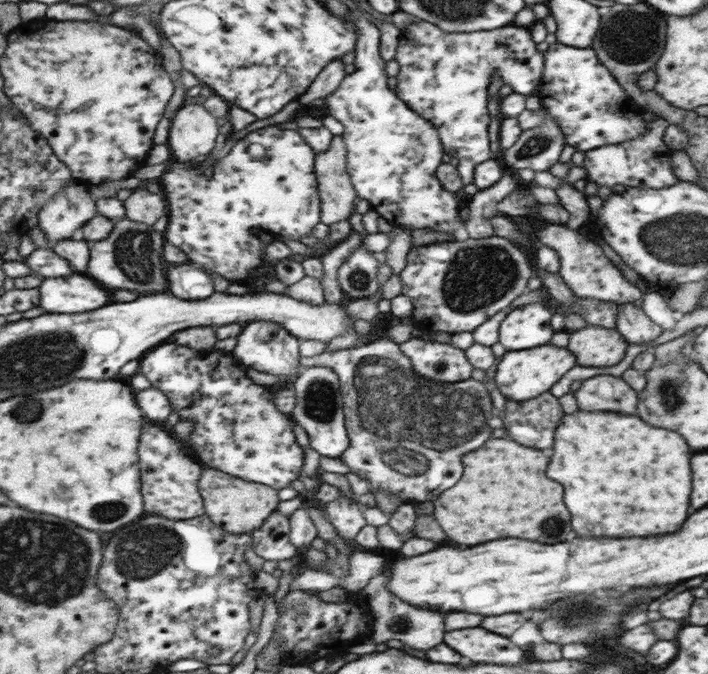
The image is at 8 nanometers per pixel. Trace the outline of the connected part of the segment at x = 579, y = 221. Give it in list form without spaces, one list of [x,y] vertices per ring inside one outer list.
[[[560,184],[554,191],[558,202],[569,213],[569,218],[563,225],[569,226],[570,229],[586,227],[590,208],[585,200],[585,196],[575,190],[571,184]]]

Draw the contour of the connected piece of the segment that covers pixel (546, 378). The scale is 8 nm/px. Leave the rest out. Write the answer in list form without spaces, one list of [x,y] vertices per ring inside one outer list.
[[[539,346],[539,348],[528,348],[519,351],[505,351],[505,356],[500,358],[495,370],[493,387],[502,394],[503,398],[513,402],[523,402],[529,398],[535,398],[543,392],[547,392],[569,368],[575,366],[575,358],[555,346]]]

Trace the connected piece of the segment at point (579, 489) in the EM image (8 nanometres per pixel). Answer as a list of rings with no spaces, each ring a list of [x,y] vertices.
[[[575,412],[565,416],[565,422],[557,426],[557,446],[553,446],[549,478],[565,486],[565,506],[569,506],[569,514],[573,514],[573,532],[577,536],[647,538],[671,534],[685,522],[691,492],[689,456],[691,450],[679,434],[647,426],[637,416],[621,416],[613,412]]]

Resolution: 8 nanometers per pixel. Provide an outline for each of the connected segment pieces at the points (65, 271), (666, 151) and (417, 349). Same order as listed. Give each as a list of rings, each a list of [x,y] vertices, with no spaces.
[[[53,247],[38,248],[23,261],[35,274],[41,274],[41,276],[45,276],[45,279],[69,277],[77,274],[72,263],[57,254]]]
[[[660,118],[653,119],[648,122],[645,134],[641,134],[640,137],[584,151],[582,167],[586,172],[586,181],[593,182],[597,186],[605,186],[605,188],[621,184],[626,188],[651,188],[655,190],[679,183],[680,180],[675,178],[673,168],[671,168],[673,149],[669,149],[661,139],[667,126],[669,126],[669,121]]]
[[[417,337],[399,346],[400,350],[408,355],[414,371],[428,380],[449,384],[470,379],[472,363],[467,356],[463,356],[463,350],[450,344],[425,342]]]

